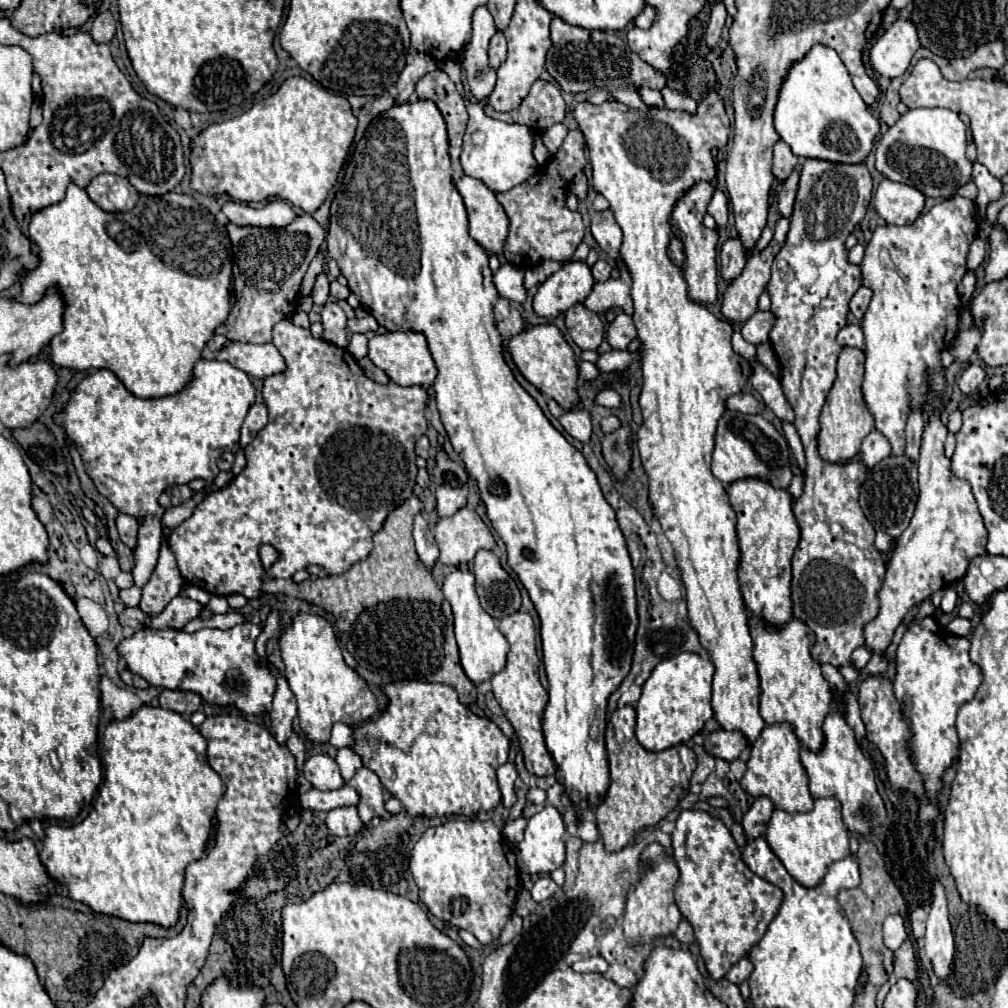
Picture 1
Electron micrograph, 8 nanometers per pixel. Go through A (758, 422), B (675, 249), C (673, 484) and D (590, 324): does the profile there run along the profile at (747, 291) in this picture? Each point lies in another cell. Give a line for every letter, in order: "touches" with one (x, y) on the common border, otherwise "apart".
A: apart
B: apart
C: touches (730, 323)
D: apart

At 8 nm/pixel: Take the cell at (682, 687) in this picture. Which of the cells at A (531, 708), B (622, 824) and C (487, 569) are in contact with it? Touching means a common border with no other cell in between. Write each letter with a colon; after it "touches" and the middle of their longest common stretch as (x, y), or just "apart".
A: apart
B: touches (640, 742)
C: apart

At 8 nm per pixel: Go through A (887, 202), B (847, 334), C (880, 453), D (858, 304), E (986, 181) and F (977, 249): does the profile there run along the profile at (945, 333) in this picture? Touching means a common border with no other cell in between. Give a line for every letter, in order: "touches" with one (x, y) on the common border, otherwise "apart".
A: touches (902, 225)
B: touches (863, 335)
C: touches (886, 438)
D: touches (869, 302)
E: touches (976, 207)
F: touches (968, 251)

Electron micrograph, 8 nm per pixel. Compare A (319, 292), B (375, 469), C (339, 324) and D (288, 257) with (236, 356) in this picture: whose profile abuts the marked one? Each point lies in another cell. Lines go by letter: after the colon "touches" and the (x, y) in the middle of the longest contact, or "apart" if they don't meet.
A: apart
B: touches (282, 358)
C: apart
D: touches (248, 342)

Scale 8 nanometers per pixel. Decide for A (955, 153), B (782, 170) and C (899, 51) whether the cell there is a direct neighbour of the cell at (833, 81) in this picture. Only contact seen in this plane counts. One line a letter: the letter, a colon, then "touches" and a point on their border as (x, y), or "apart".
A: touches (875, 140)
B: touches (789, 147)
C: apart

